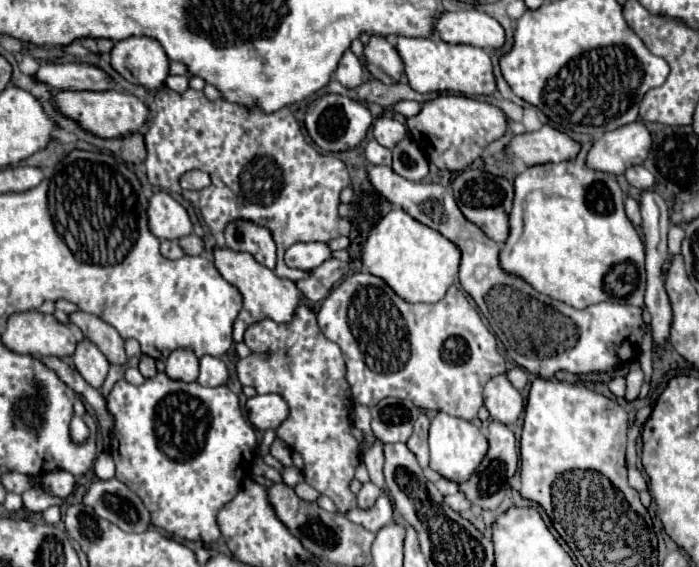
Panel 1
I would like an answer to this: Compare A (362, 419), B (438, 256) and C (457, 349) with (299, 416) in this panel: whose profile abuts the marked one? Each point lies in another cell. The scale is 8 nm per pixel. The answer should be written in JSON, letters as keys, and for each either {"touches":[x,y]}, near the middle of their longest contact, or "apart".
{"A":{"touches":[350,415]},"B":"apart","C":{"touches":[341,355]}}

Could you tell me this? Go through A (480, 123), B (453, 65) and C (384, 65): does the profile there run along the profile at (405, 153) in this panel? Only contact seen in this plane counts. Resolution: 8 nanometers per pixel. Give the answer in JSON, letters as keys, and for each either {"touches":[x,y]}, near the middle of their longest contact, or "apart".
{"A":{"touches":[420,149]},"B":"apart","C":"apart"}

